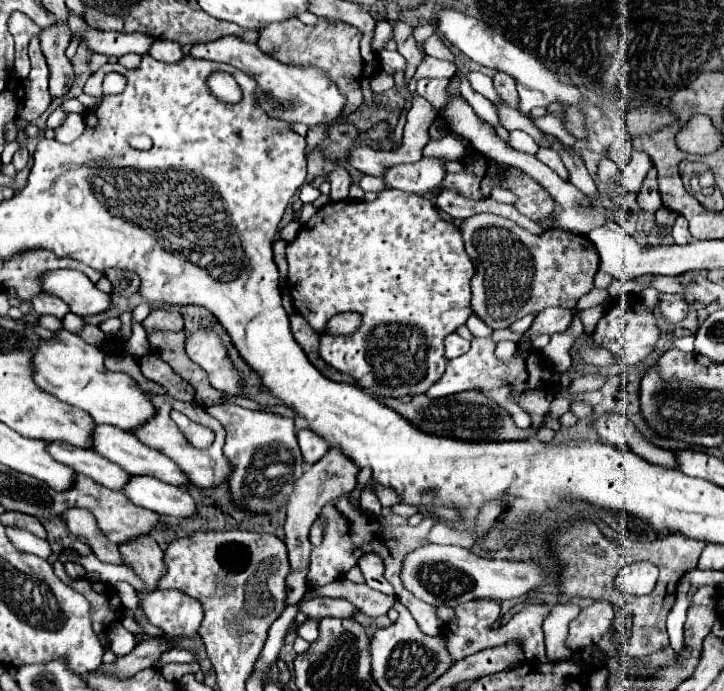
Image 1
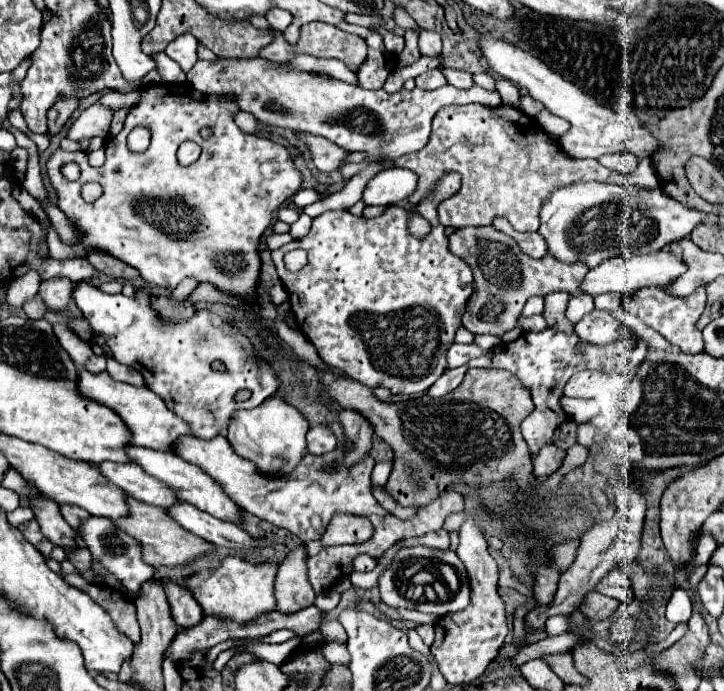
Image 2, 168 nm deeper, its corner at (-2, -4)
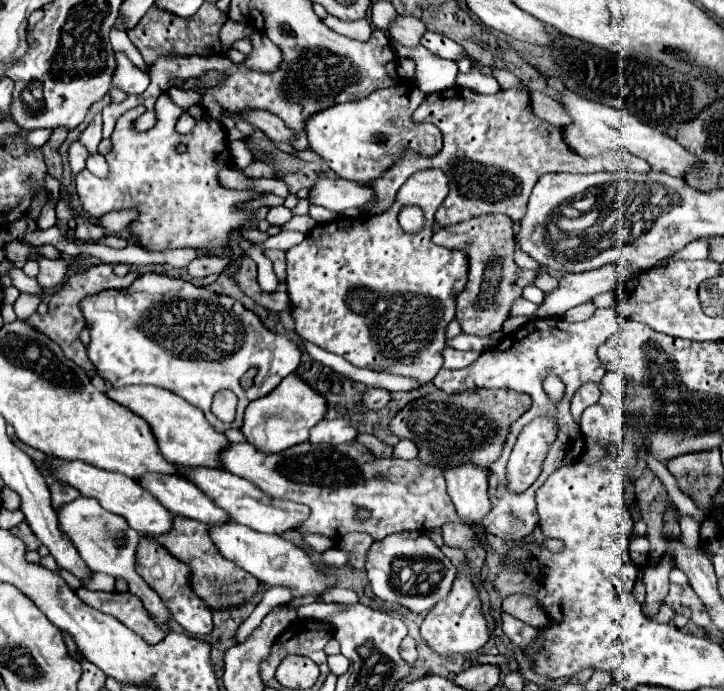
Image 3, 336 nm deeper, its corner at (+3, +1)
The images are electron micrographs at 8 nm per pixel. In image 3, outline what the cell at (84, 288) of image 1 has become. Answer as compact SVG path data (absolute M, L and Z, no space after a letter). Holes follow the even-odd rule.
M153 272L143 274L125 290L105 290L85 298L81 302L81 308L85 320L91 324L91 342L87 346L87 356L97 366L97 372L103 380L111 382L115 388L125 388L131 384L151 384L157 388L167 388L177 396L185 398L189 404L201 408L209 424L217 432L241 428L247 404L255 398L267 396L285 376L297 370L301 362L301 350L287 334L267 330L259 316L247 310L241 302L223 294L215 294L203 286L195 286L193 282L185 282L181 278L171 278ZM251 366L257 366L259 372L255 376L253 386L249 390L243 390L239 378ZM219 390L231 390L239 398L237 416L231 424L223 424L211 414L211 400Z

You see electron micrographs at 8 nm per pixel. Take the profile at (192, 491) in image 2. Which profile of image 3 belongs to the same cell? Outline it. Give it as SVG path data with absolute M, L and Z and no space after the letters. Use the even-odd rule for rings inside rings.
M181 468L179 470L187 470L187 480L191 480L193 484L197 484L199 488L203 488L203 492L215 500L217 506L221 506L225 512L229 512L231 520L243 526L249 526L257 532L267 532L267 534L285 534L289 530L297 530L299 524L303 524L303 520L307 520L309 516L309 508L303 508L303 504L295 504L295 502L285 502L285 500L275 500L271 496L263 496L263 492L259 492L259 488L255 488L255 484L227 472L227 470L213 470L213 468Z

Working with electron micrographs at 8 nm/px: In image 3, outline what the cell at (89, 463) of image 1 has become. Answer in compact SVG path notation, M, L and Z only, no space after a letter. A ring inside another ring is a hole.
M147 474L139 480L139 484L159 498L165 508L183 518L193 518L203 524L227 524L227 520L231 520L209 496L181 476Z

